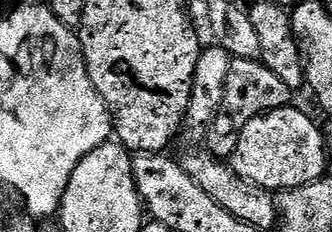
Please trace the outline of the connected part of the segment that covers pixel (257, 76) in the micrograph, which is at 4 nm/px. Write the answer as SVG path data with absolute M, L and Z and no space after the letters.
M233 57L220 115L208 129L206 139L208 153L221 160L231 159L242 128L246 128L246 124L250 124L250 120L258 116L269 114L270 111L283 106L293 105L292 98L294 98L294 92L286 88L285 82L279 76L274 76L274 72L270 72L270 68L266 68L262 61L254 58Z

